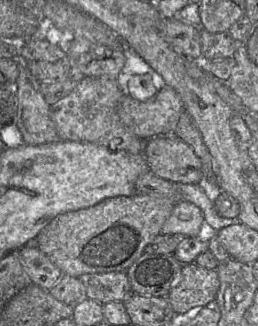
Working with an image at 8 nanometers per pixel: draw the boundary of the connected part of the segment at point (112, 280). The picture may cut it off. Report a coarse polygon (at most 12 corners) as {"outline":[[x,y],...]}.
{"outline":[[125,271],[78,277],[85,297],[101,304],[133,294]]}

